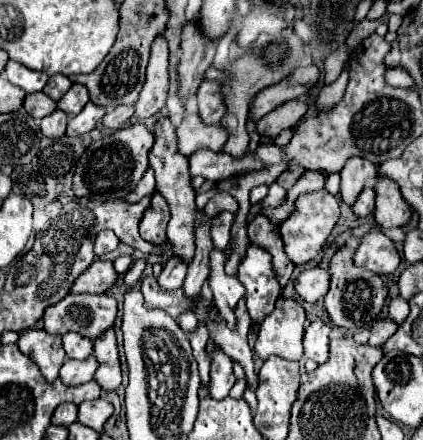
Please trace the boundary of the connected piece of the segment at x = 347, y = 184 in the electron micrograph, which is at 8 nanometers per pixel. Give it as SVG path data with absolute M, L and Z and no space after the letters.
M353 157L341 171L341 197L347 205L353 205L365 185L377 177L377 167L361 157Z

